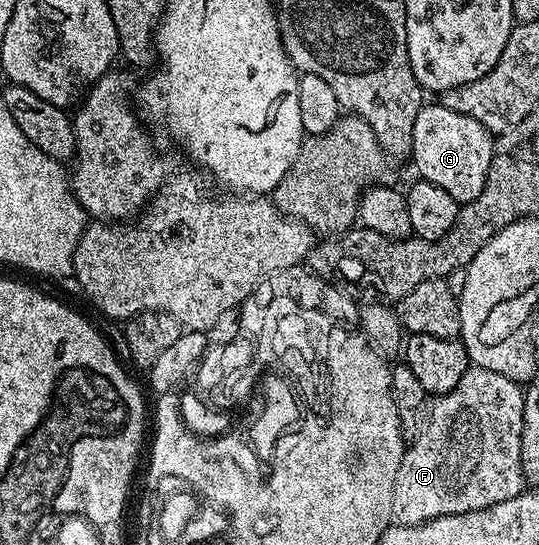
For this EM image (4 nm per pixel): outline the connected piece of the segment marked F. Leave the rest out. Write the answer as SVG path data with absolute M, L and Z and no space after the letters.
M474 364L460 376L460 384L456 384L452 392L431 397L424 410L426 419L414 443L411 446L409 443L402 452L392 496L393 521L403 526L419 526L440 516L476 512L523 493L520 464L523 393L523 387L508 376L500 376L500 372L492 372L484 364Z

